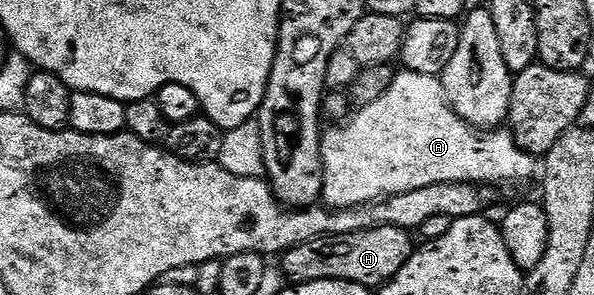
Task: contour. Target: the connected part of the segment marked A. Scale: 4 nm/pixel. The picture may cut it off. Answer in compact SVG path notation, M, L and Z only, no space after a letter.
M406 70L396 75L393 86L389 86L389 90L385 90L385 94L381 94L373 106L365 106L346 122L331 126L328 132L326 129L321 139L325 174L322 203L332 210L372 204L375 200L384 200L393 194L405 194L421 190L421 186L437 186L441 182L500 186L523 184L537 176L536 157L521 150L510 131L471 127L451 109L440 77L413 74Z

